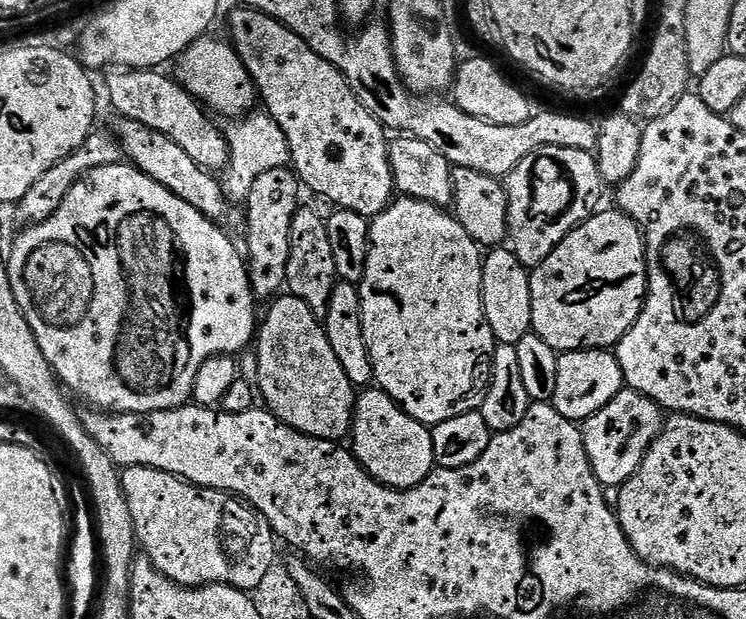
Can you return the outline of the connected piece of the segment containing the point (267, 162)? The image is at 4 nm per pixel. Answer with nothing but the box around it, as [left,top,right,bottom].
[222,110,292,206]

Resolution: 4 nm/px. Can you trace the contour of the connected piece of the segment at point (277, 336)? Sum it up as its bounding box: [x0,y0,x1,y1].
[254,294,357,441]

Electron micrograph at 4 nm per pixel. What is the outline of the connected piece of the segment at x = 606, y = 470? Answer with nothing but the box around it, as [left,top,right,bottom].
[580,386,665,489]

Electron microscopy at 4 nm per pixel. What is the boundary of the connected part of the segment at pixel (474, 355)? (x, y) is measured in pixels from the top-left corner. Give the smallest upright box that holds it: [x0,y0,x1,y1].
[358,196,498,426]

